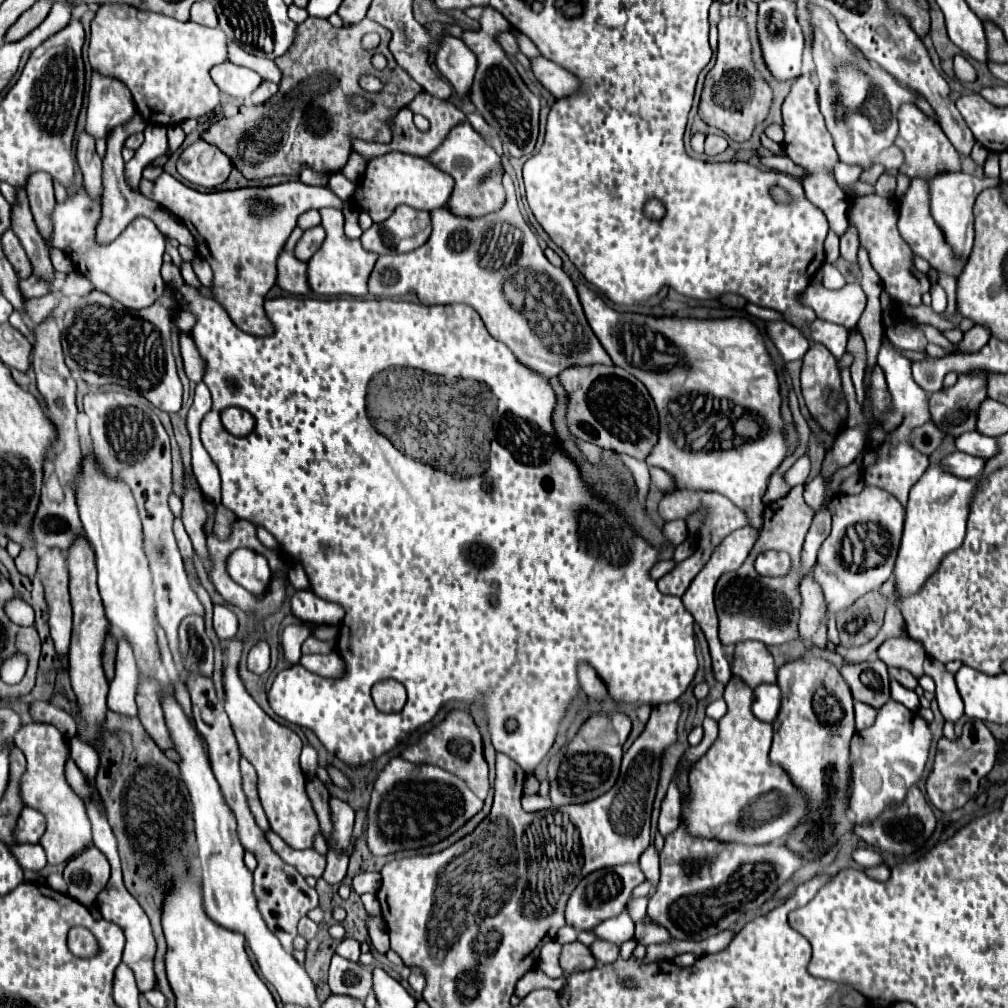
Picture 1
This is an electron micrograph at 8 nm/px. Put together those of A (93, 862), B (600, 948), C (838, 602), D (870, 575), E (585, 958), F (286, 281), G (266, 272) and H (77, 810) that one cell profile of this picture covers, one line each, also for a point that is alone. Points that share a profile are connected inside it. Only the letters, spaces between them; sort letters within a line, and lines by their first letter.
A
B
C D
E
F
G
H

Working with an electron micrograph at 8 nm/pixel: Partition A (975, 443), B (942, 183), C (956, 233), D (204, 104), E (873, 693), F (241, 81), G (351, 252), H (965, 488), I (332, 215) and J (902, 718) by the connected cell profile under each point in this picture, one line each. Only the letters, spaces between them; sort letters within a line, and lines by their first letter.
A
B C
D
E
F
G I
H
J

